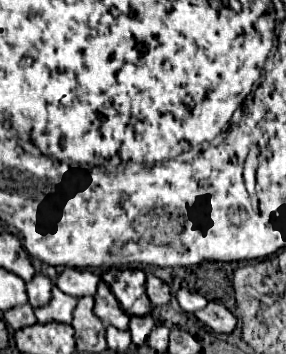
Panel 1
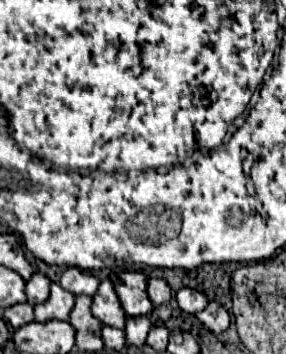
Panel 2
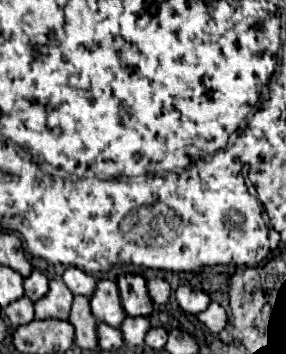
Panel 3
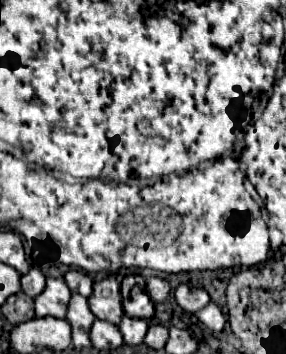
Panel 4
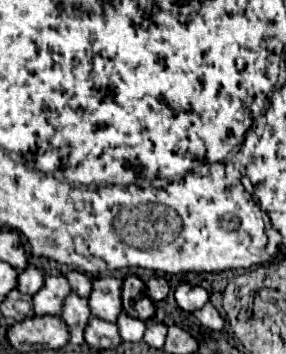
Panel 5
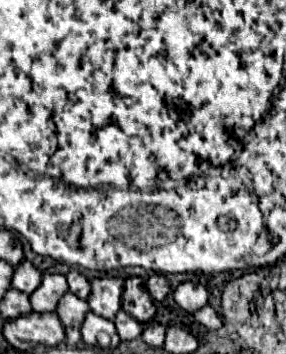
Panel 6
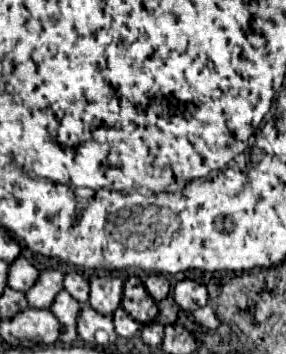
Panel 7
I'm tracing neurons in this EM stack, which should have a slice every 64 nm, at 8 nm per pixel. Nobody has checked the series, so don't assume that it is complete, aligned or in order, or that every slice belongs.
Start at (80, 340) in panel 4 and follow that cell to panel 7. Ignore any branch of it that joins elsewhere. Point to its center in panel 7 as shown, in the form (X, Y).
(66, 309)

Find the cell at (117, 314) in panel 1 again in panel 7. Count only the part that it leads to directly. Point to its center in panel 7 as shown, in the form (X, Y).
(106, 294)

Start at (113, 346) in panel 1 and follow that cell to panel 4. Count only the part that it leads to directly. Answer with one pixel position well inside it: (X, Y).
(105, 337)

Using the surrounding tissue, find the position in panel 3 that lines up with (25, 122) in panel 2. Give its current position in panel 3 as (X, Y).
(25, 122)

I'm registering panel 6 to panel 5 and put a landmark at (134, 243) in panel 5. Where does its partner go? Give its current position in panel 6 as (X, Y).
(134, 243)

